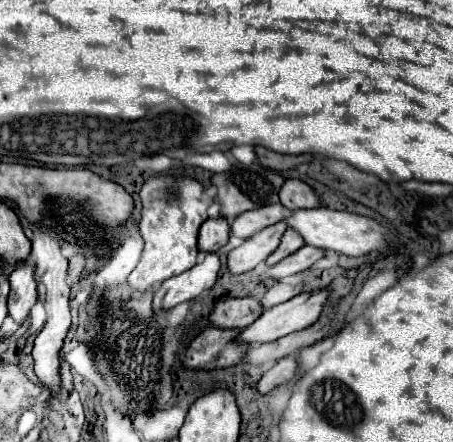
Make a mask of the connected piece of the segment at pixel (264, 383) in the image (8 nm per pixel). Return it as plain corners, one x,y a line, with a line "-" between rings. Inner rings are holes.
286,356
282,360
278,360
268,372
262,374
262,378
258,380
258,392
260,394
268,394
272,388
286,384
294,378
296,374
296,358
294,356

